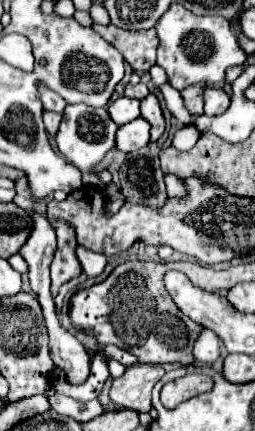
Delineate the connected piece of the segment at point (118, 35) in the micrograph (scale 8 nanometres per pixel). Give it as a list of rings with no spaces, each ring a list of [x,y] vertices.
[[[94,24],[94,30],[102,34],[116,50],[124,56],[124,60],[134,68],[134,70],[148,70],[156,62],[156,48],[158,48],[158,36],[156,30],[124,30],[116,28],[114,24],[110,26],[100,26]]]

